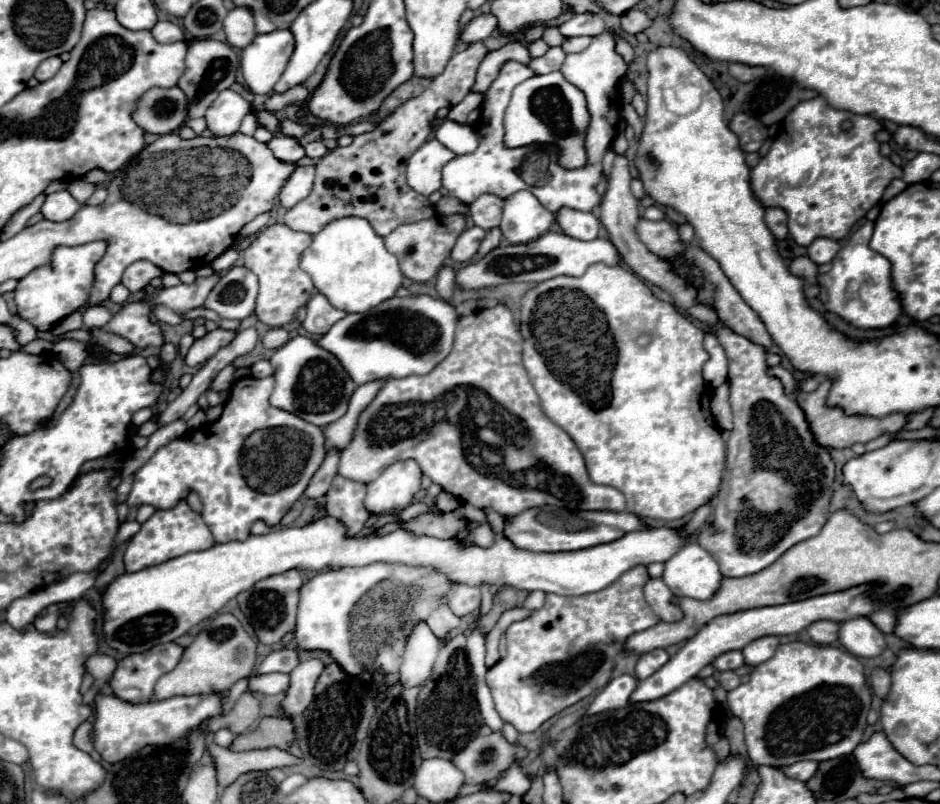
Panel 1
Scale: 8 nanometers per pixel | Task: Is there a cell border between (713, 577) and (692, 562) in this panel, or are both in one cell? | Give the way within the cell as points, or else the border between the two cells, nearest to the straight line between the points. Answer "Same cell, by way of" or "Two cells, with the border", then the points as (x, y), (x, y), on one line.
Same cell, by way of (693, 572)

